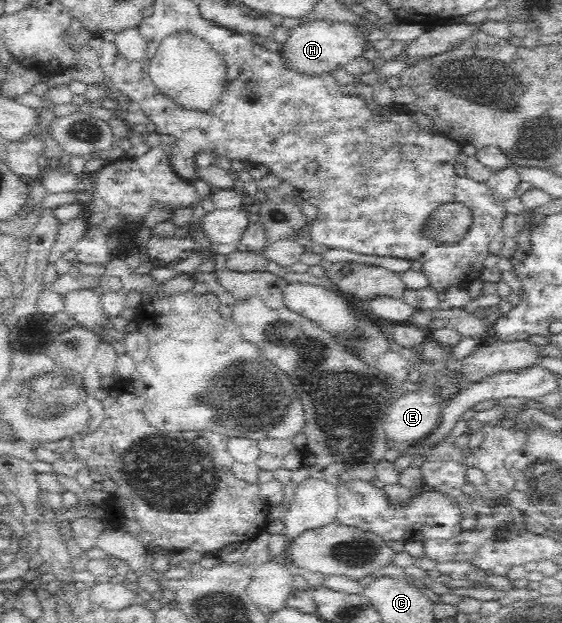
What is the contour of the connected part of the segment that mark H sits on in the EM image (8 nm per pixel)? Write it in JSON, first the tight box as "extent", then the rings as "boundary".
{"extent":[282,19,369,74],"boundary":[[[328,19],[301,23],[293,30],[289,30],[289,39],[283,45],[282,53],[288,62],[300,72],[310,74],[324,74],[339,68],[344,68],[349,61],[363,55],[369,49],[369,40],[364,28],[355,23],[348,23],[343,19]]]}

